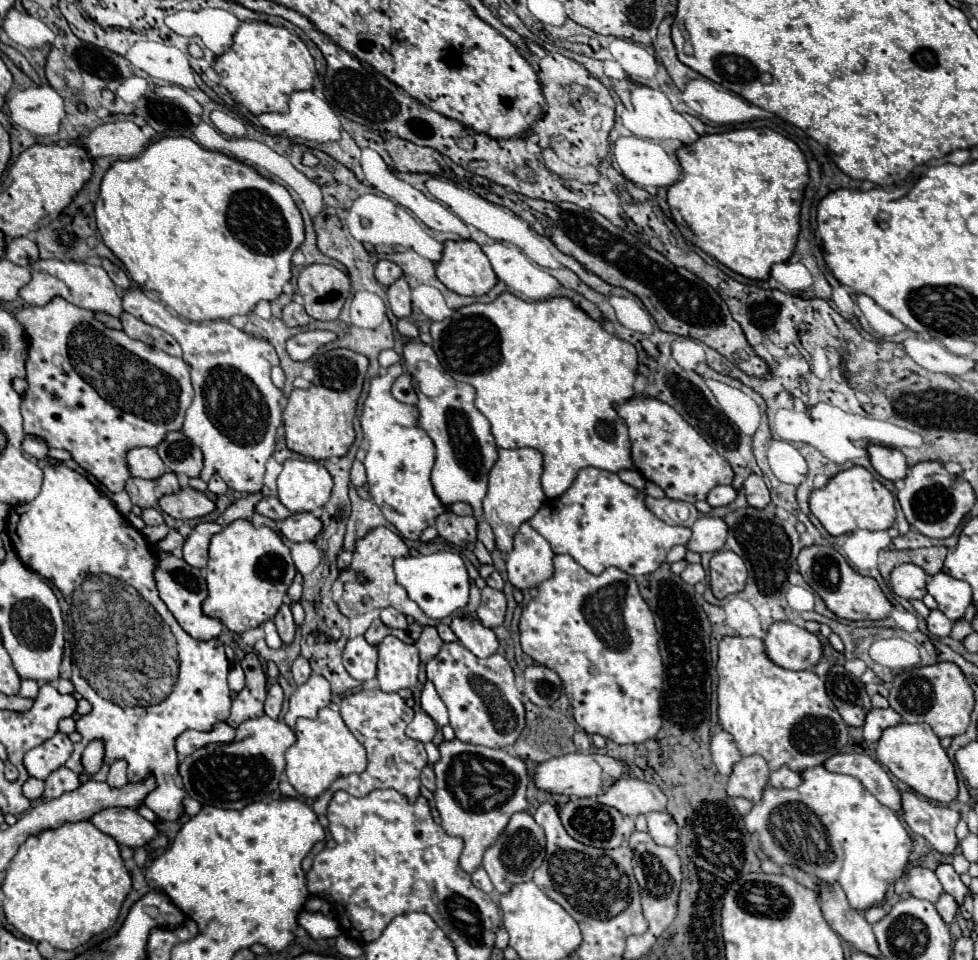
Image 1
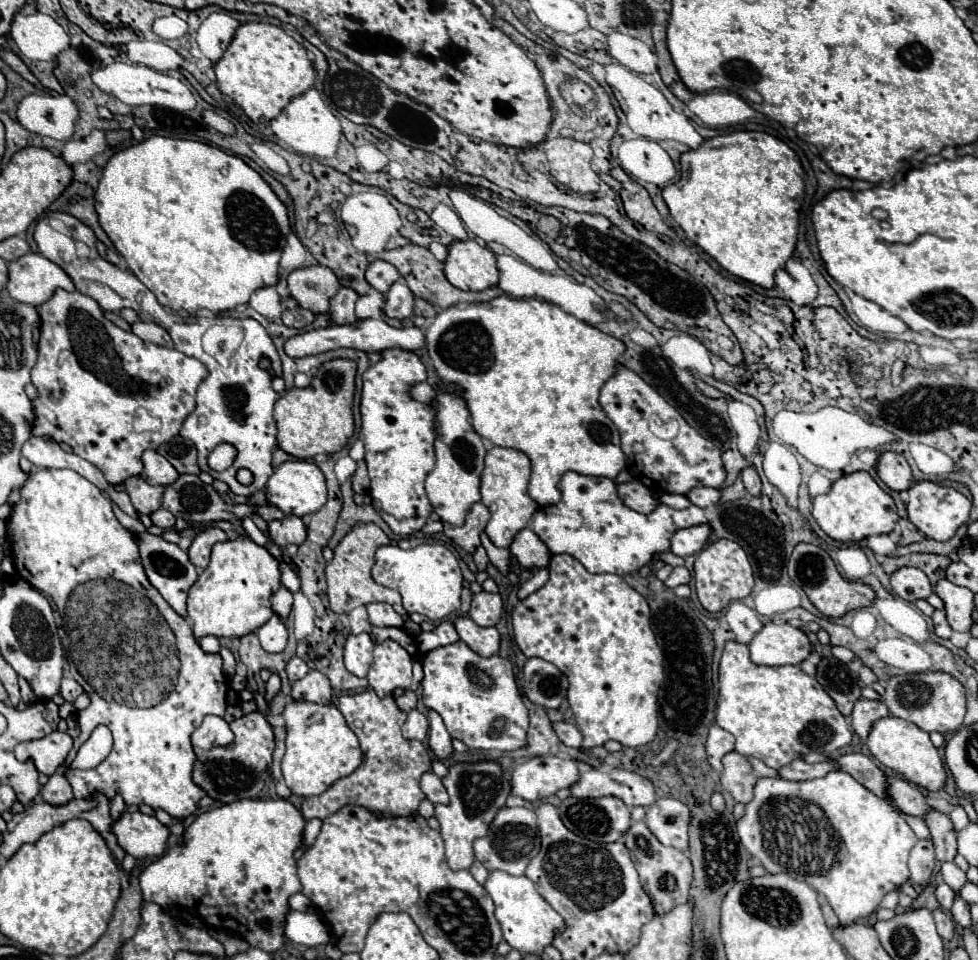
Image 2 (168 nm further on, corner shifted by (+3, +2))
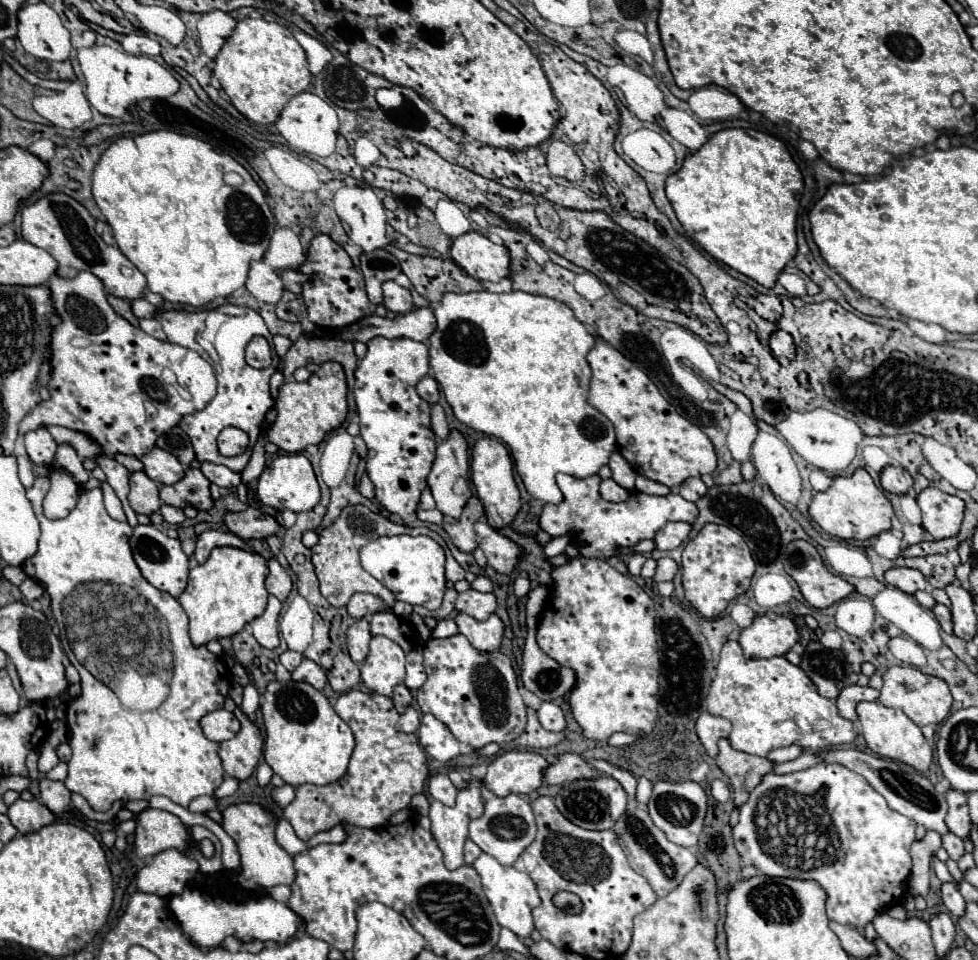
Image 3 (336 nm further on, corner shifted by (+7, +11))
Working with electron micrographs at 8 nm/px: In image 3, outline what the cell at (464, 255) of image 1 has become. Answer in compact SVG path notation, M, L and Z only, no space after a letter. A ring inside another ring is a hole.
M469 231L455 239L451 257L467 275L479 281L497 283L509 277L509 249L505 245L495 245L477 231Z

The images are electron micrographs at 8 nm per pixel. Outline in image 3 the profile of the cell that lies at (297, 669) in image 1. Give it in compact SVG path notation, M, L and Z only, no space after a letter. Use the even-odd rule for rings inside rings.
M285 651L285 653L281 653L281 657L279 657L281 665L283 665L289 673L301 663L301 659L303 659L303 655L299 655L299 653L295 653L295 651Z

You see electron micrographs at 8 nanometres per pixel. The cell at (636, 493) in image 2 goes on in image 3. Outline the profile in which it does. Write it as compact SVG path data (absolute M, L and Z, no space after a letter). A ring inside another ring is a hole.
M605 479L605 481L601 481L601 485L599 485L599 493L601 493L601 497L603 497L605 501L613 501L613 503L619 503L619 501L625 501L625 499L631 497L631 491L619 487L613 479Z

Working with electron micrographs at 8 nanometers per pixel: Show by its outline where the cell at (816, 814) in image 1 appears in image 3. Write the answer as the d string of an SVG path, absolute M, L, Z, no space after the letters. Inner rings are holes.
M817 763L789 775L767 773L751 791L749 801L741 807L739 823L733 827L733 839L737 853L751 861L759 873L817 881L829 895L827 917L841 925L863 929L877 913L905 901L911 875L909 847L915 841L915 821L889 809L883 795L879 795L859 773L839 763ZM805 837L817 839L815 845L801 847Z

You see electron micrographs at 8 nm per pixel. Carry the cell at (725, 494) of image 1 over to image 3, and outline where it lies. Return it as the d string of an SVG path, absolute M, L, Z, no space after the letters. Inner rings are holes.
M699 477L687 479L681 483L681 497L687 501L699 501L705 495L705 491L707 491L707 487Z

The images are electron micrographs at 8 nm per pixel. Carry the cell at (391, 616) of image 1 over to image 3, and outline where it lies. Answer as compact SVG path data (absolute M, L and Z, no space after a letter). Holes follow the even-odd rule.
M355 593L347 605L347 611L353 619L363 619L363 617L371 617L373 613L383 609L383 601L375 595L369 593Z

